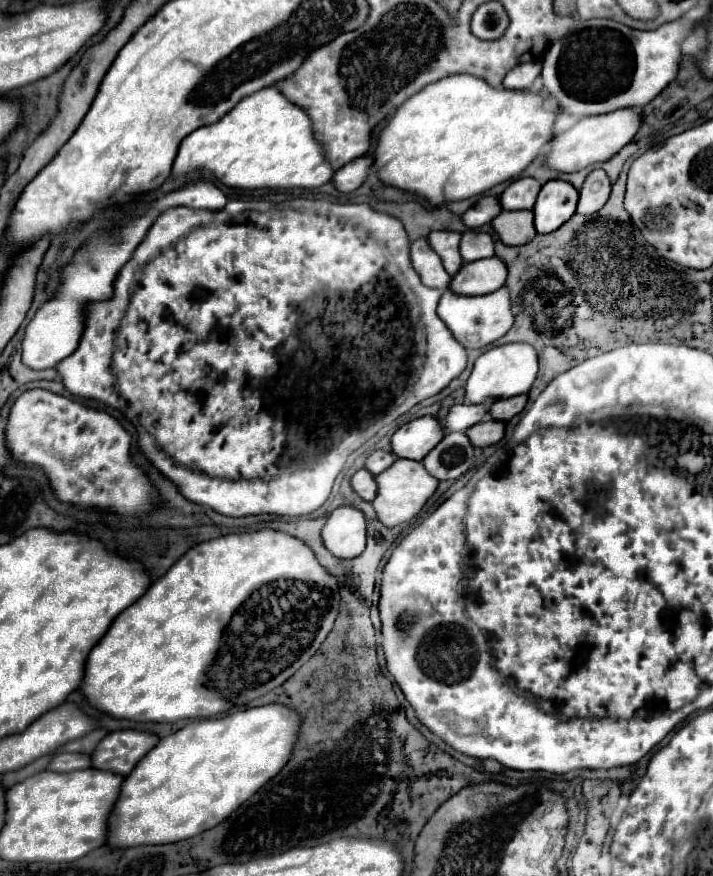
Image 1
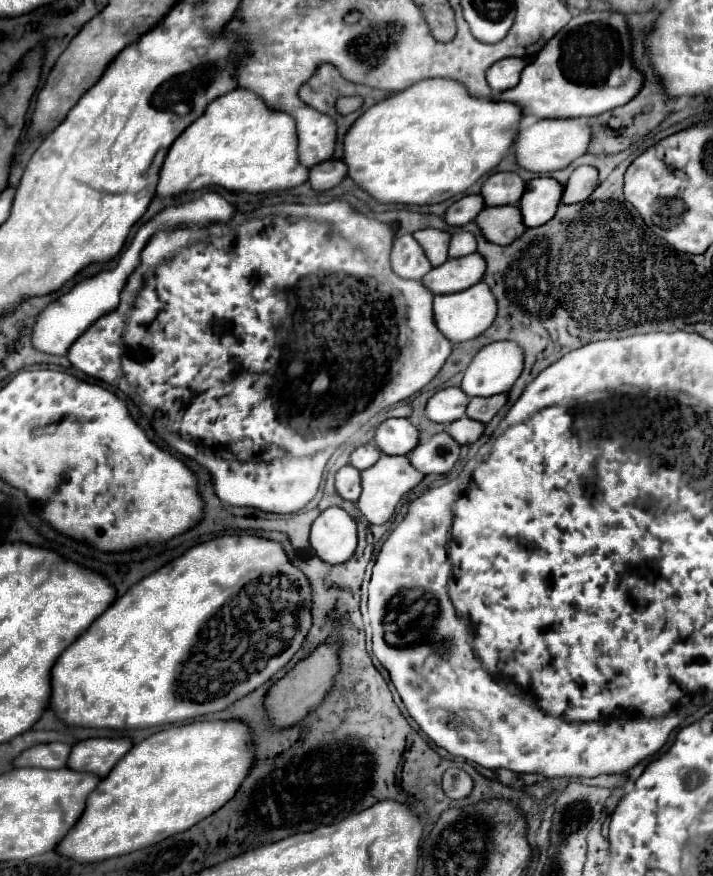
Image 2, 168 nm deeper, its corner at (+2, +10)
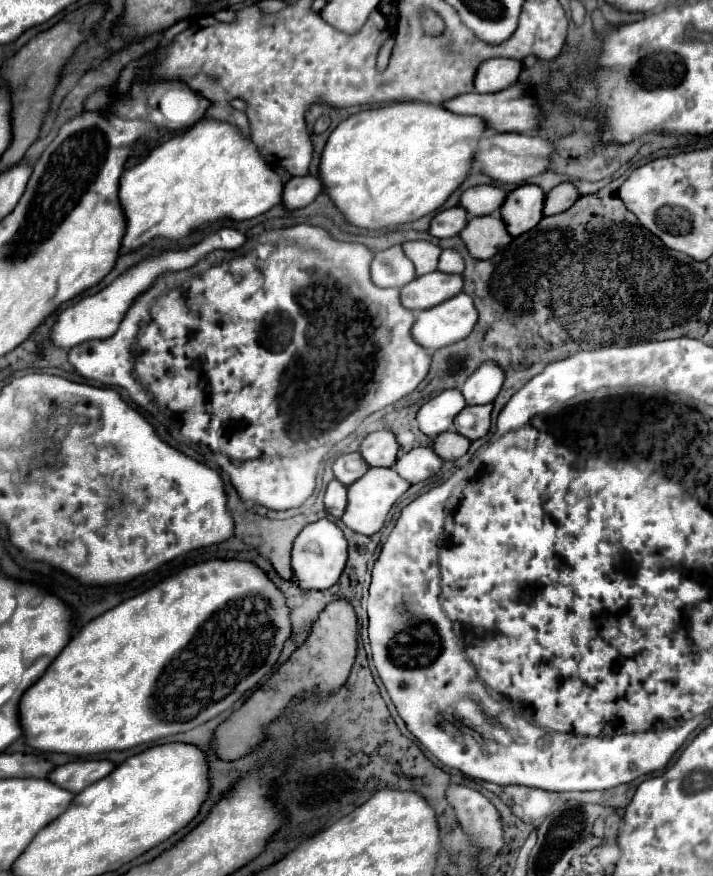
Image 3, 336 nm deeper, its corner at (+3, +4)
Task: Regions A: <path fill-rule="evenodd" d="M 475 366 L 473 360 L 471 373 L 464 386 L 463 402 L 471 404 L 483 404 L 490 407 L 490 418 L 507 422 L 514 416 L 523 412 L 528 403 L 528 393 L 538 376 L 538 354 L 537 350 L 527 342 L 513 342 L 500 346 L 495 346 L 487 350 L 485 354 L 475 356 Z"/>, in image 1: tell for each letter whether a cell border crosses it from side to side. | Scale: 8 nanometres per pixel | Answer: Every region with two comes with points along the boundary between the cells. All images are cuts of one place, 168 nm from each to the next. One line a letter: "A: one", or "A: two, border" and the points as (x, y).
A: two, border (527, 394), (520, 393), (496, 399), (489, 406)

